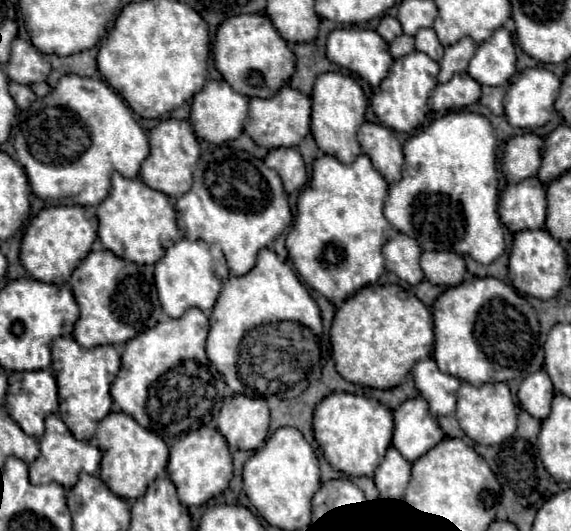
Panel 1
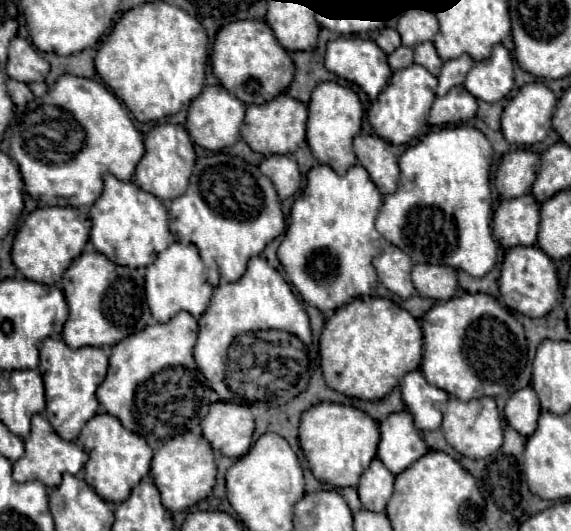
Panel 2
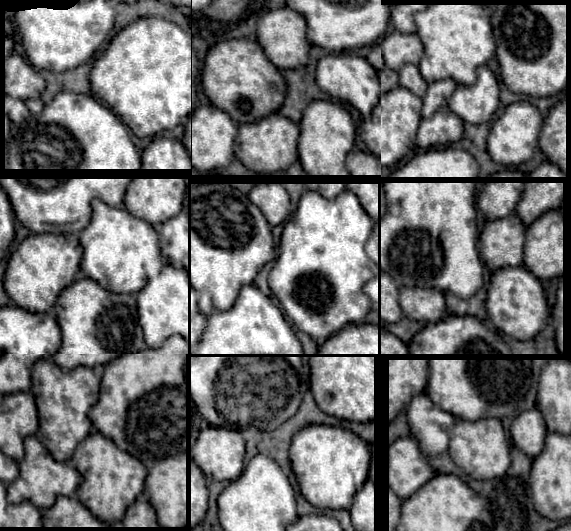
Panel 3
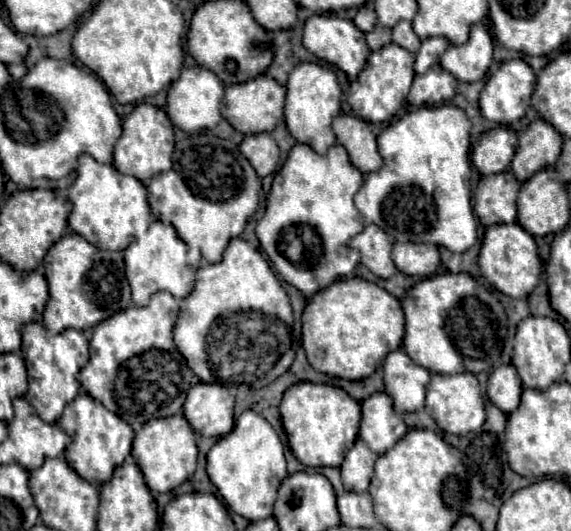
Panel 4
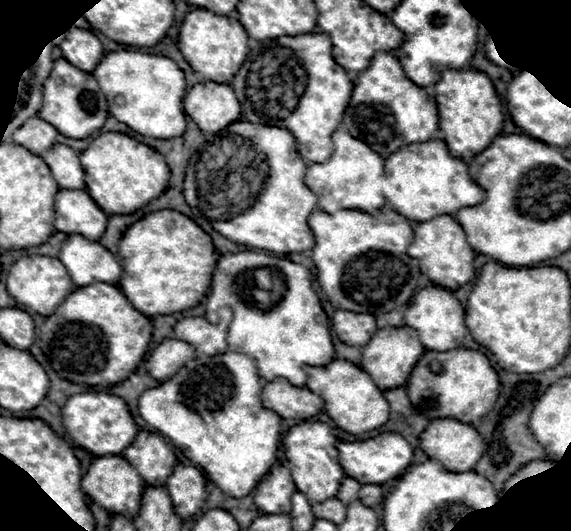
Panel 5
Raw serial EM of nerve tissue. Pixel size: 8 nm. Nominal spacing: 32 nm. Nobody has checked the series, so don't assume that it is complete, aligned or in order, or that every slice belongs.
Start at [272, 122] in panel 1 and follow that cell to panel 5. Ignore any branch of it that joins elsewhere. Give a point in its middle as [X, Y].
[387, 357]

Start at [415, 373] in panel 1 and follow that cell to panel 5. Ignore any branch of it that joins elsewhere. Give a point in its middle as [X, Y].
[87, 262]

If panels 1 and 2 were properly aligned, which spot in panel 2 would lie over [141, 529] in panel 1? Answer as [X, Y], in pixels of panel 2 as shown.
[123, 530]

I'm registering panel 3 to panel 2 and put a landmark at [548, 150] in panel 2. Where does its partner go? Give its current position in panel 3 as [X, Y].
[535, 168]

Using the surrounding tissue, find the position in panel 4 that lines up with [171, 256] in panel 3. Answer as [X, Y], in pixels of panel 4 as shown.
[160, 212]

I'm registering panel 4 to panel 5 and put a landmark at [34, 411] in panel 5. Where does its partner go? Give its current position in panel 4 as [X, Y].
[549, 314]

